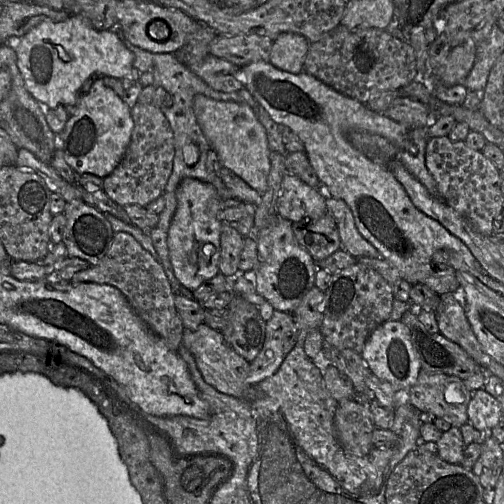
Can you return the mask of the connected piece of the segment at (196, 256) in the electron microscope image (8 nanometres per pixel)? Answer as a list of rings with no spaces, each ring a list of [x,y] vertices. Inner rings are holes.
[[[184,178],[176,189],[177,205],[167,235],[169,259],[176,280],[185,288],[193,291],[203,282],[219,273],[220,229],[222,222],[218,218],[218,210],[222,200],[214,186],[194,178]]]

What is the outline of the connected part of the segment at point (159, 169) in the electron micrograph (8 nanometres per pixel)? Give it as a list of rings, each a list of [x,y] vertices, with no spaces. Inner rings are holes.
[[[137,102],[131,108],[134,122],[131,139],[117,167],[103,178],[103,190],[120,207],[138,205],[145,207],[163,195],[173,170],[174,140],[170,124],[152,103]]]

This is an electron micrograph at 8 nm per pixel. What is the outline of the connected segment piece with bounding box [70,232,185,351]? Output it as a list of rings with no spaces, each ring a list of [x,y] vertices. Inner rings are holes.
[[[116,232],[101,260],[75,273],[70,283],[94,282],[117,288],[145,324],[177,351],[185,330],[174,304],[174,294],[159,263],[127,232]]]

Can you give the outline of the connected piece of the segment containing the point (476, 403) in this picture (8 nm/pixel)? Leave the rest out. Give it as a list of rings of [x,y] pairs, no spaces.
[[[483,388],[473,392],[467,407],[468,422],[476,430],[487,433],[501,419],[499,402]]]

